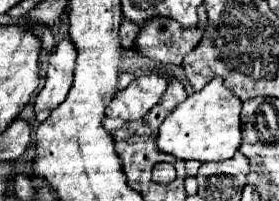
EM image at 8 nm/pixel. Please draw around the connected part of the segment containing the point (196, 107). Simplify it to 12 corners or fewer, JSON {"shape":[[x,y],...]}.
{"shape":[[222,79],[188,95],[156,147],[182,161],[226,161],[240,109]]}

